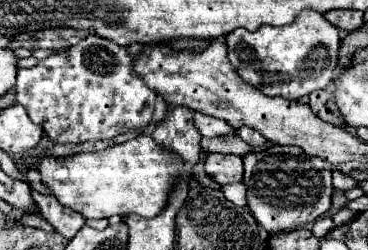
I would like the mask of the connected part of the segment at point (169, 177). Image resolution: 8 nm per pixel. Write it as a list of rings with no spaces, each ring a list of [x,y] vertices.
[[[138,135],[104,151],[76,153],[70,157],[44,155],[38,159],[36,169],[40,171],[42,183],[64,207],[78,211],[88,219],[108,219],[112,215],[124,217],[130,213],[154,217],[164,209],[168,195],[178,181],[176,173],[182,169],[182,159],[162,151],[150,135]]]

